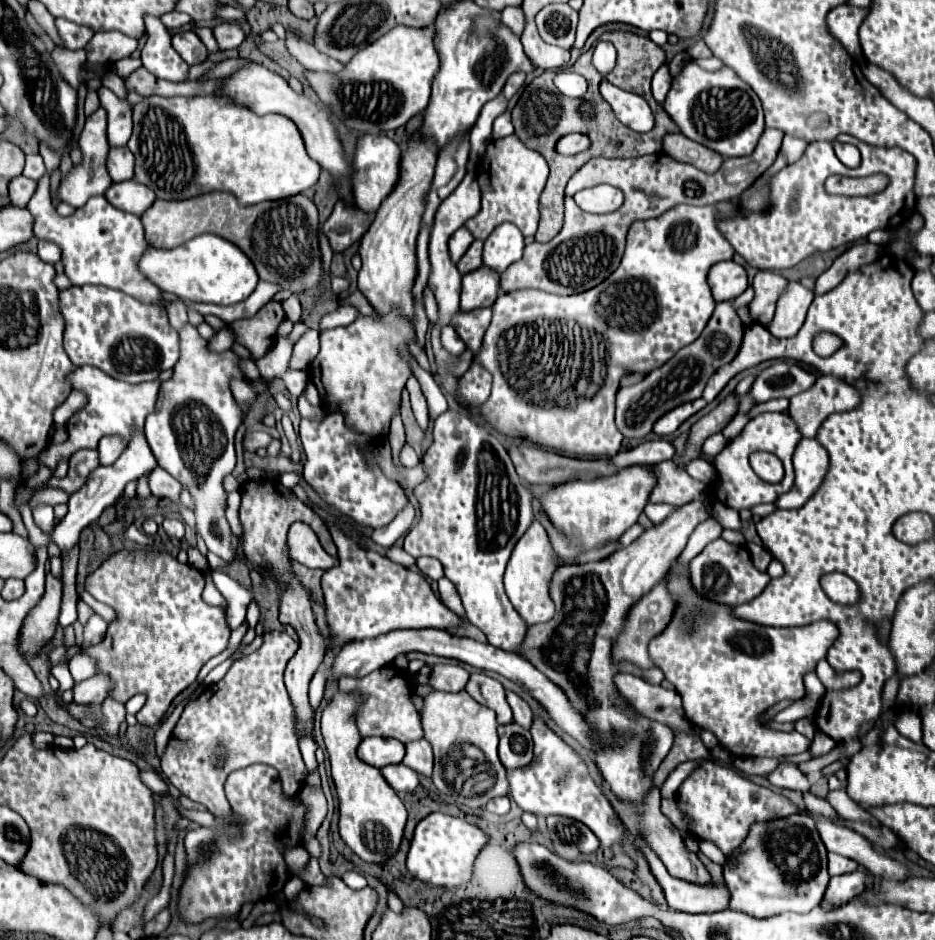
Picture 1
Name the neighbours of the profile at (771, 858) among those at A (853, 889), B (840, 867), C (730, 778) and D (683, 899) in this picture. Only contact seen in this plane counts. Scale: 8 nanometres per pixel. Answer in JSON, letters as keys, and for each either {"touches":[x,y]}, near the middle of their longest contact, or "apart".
{"A":{"touches":[825,890]},"B":{"touches":[827,865]},"C":{"touches":[771,820]},"D":{"touches":[729,894]}}

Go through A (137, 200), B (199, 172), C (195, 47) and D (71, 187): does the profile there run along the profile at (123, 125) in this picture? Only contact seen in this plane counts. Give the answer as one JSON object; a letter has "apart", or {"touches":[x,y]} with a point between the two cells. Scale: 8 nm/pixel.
{"A":"apart","B":{"touches":[132,125]},"C":"apart","D":{"touches":[107,124]}}

